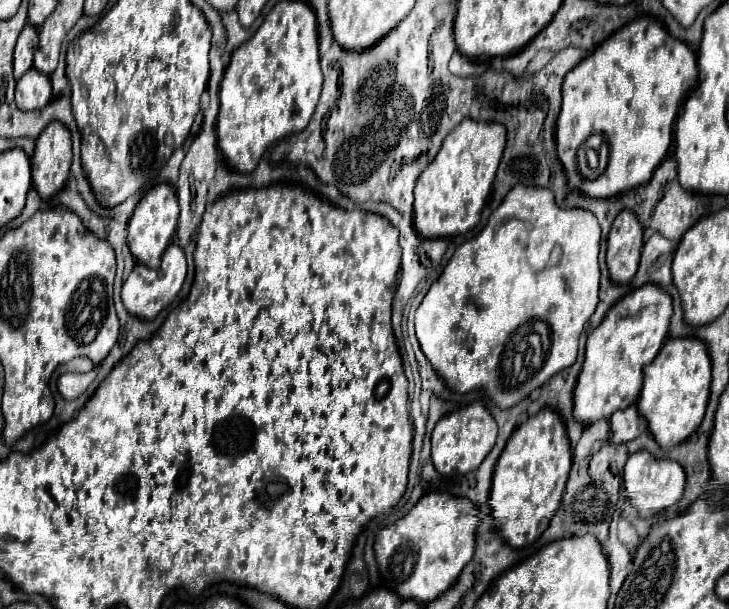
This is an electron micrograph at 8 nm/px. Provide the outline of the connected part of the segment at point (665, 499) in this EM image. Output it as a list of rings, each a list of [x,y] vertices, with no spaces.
[[[636,452],[624,466],[624,494],[630,504],[638,510],[638,516],[648,520],[666,508],[674,506],[684,494],[686,474],[684,468],[674,460],[658,460],[650,452]]]

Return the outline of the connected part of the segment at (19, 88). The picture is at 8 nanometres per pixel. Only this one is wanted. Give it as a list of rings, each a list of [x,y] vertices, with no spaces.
[[[30,68],[16,82],[16,106],[20,110],[40,110],[52,100],[50,78],[40,74],[36,68]]]

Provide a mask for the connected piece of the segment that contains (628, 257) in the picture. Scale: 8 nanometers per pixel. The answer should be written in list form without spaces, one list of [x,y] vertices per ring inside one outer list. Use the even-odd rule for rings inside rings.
[[[622,210],[608,234],[606,262],[616,284],[628,284],[636,274],[642,250],[642,226],[630,210]]]

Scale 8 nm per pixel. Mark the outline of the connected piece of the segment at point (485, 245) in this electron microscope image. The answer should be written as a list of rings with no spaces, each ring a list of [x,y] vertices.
[[[516,184],[516,188],[510,188],[502,204],[490,214],[488,224],[482,228],[482,232],[456,248],[448,266],[444,268],[440,278],[430,286],[428,294],[424,296],[422,304],[416,310],[416,338],[420,342],[422,352],[434,366],[436,374],[444,378],[446,386],[452,392],[460,392],[460,394],[466,394],[472,390],[484,392],[498,408],[512,408],[522,398],[526,398],[532,390],[540,388],[550,376],[572,366],[578,354],[578,340],[584,330],[584,324],[594,314],[598,304],[598,280],[600,280],[598,242],[600,242],[600,224],[592,212],[580,210],[580,208],[556,206],[554,194],[550,188],[536,188],[536,186],[522,186],[522,184]]]

